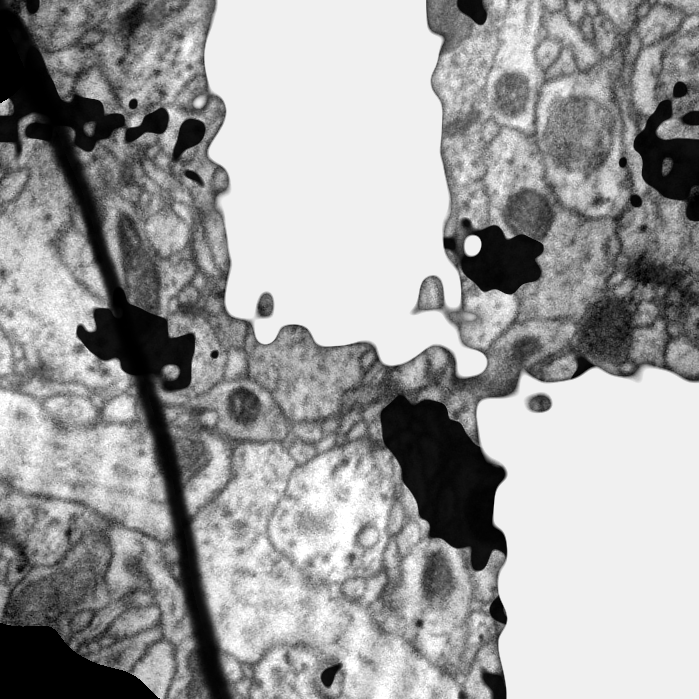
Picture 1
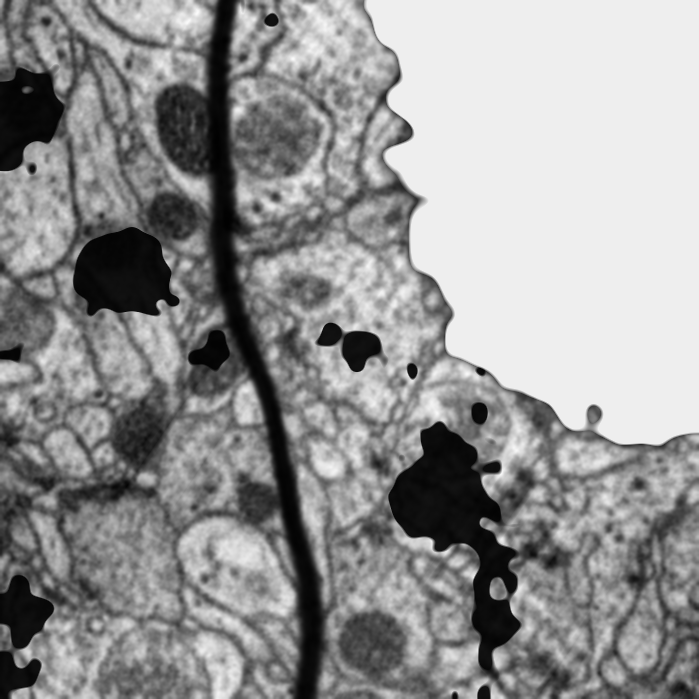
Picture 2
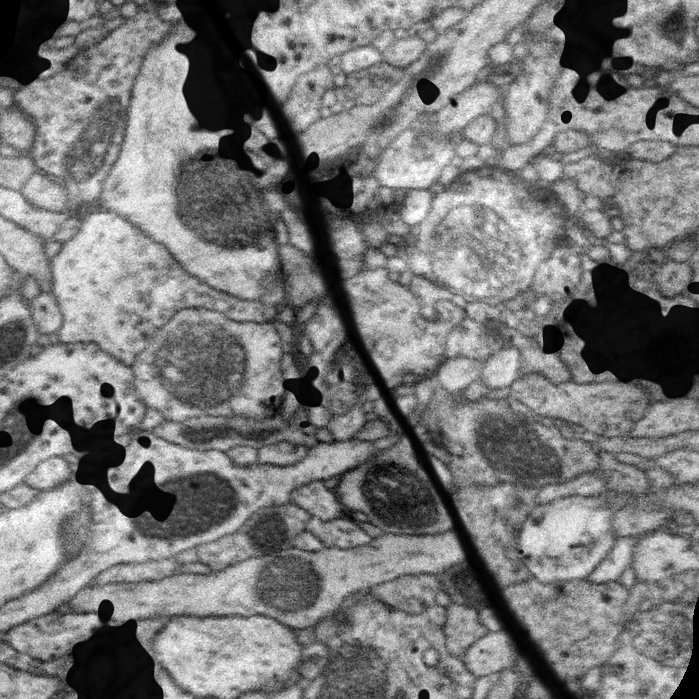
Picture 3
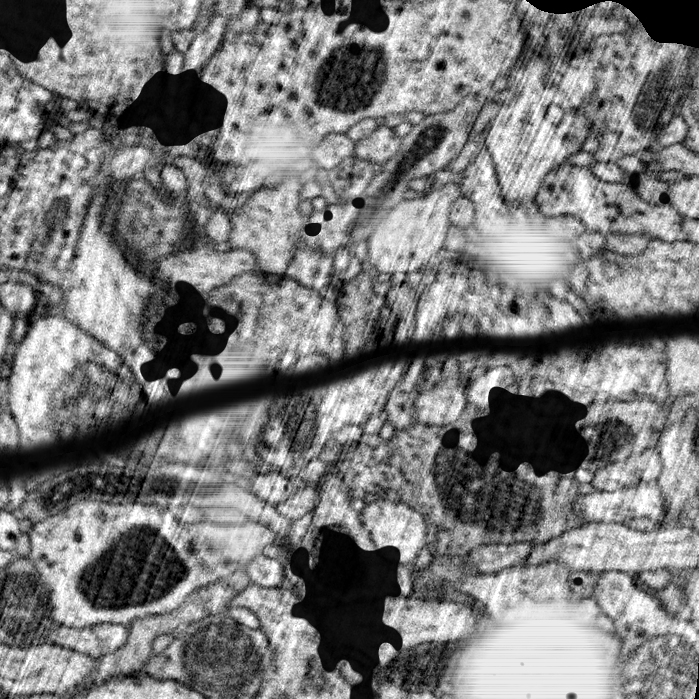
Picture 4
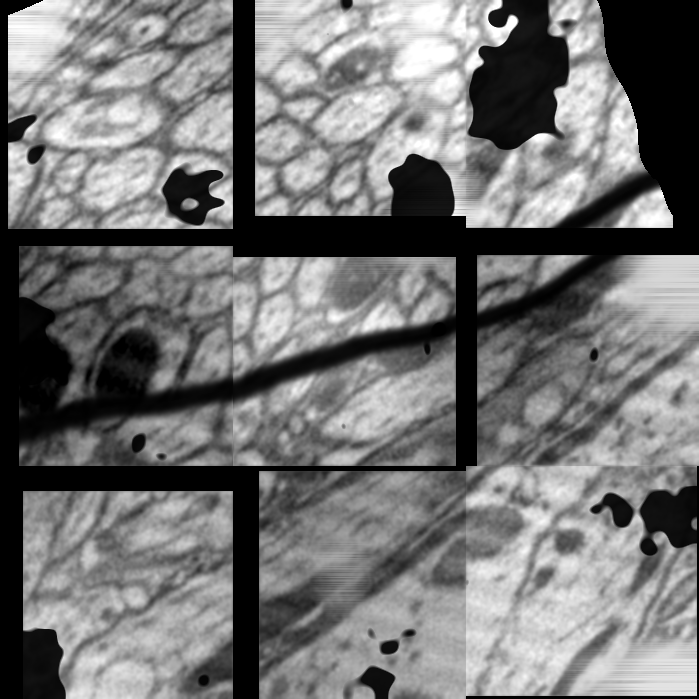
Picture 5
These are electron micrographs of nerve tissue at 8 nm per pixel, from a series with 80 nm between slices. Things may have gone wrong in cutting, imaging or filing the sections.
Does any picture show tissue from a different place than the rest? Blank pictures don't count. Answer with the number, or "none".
5

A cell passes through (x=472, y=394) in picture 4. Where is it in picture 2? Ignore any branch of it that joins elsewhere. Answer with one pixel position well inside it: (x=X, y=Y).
(x=329, y=463)

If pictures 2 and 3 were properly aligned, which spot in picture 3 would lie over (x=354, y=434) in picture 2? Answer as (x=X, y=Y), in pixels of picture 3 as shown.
(x=472, y=347)

